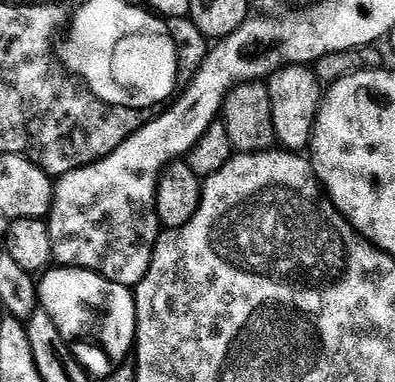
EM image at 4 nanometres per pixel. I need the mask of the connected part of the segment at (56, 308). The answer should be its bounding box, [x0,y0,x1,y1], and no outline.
[38,268,138,364]

